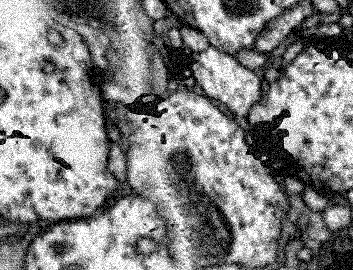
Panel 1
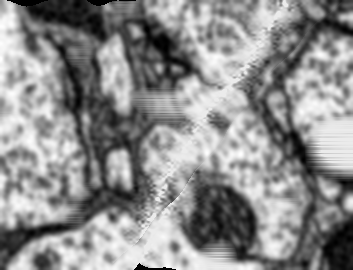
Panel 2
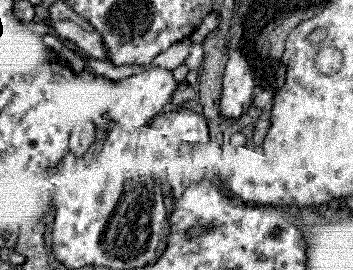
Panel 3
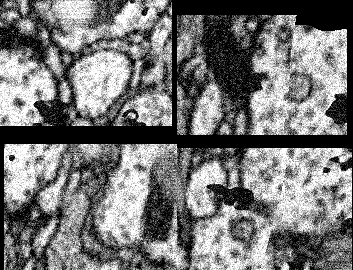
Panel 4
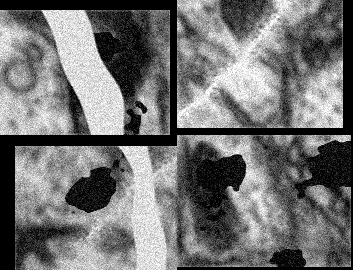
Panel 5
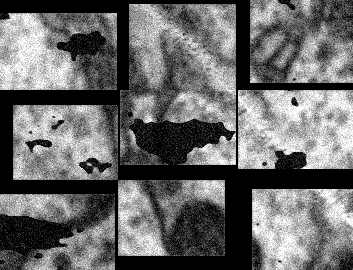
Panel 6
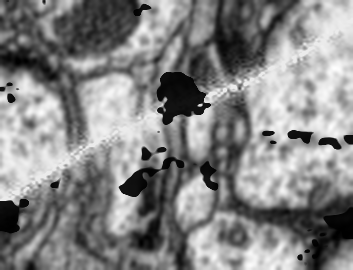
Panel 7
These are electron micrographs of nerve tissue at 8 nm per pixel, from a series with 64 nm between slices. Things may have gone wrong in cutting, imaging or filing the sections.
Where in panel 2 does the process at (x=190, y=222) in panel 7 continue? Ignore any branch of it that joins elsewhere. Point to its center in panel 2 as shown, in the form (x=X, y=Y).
(x=118, y=164)

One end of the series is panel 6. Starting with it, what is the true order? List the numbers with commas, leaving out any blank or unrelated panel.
6, 2, 1, 3, 5, 4, 7

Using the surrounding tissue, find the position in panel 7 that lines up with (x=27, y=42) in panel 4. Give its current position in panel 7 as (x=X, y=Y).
(x=38, y=64)

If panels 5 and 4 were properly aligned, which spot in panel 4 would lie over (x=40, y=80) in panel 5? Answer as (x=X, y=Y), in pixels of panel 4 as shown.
(x=281, y=61)

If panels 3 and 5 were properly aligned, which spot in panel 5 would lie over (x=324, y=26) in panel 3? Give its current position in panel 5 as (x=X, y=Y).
(x=21, y=41)

